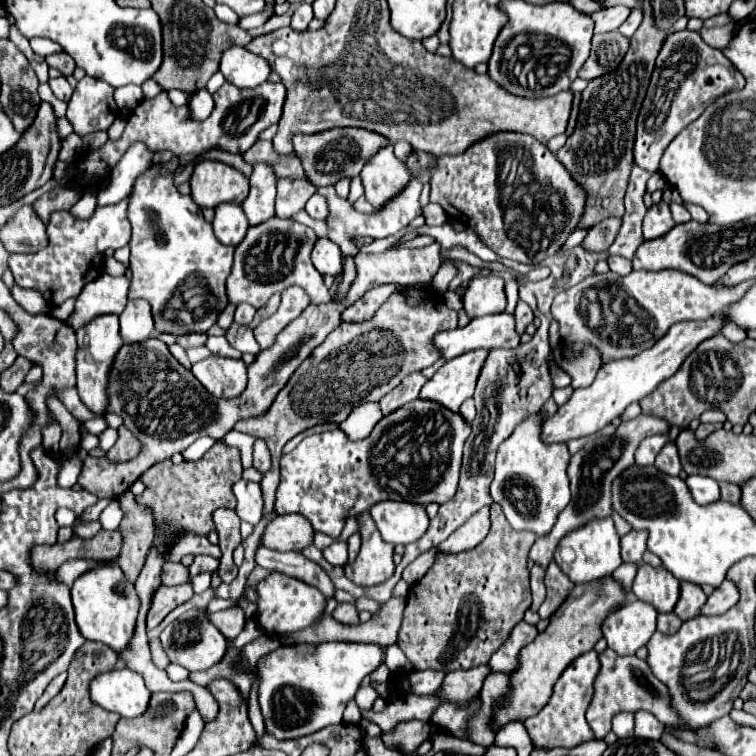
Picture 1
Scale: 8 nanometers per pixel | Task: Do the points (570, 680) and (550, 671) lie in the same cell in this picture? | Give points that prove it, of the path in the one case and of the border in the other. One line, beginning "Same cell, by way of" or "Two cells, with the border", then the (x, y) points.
Two cells, with the border (523, 721), (529, 719), (530, 716), (535, 716), (550, 701), (554, 684), (562, 675), (562, 672), (570, 665), (570, 662), (594, 649)

